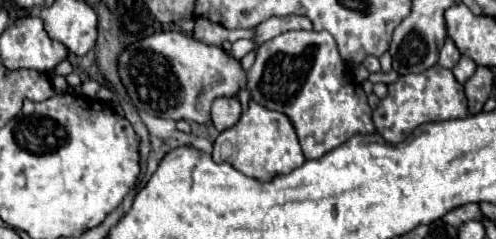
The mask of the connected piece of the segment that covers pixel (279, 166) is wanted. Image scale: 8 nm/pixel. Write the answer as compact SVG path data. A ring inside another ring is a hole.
M251 100L249 108L243 112L241 120L233 128L223 130L215 138L213 160L227 162L249 178L269 182L275 176L289 174L291 170L299 168L305 162L305 156L301 152L297 134L295 134L293 126L289 124L289 118L281 112L269 112L267 108L261 108L259 104L253 104L253 100Z

